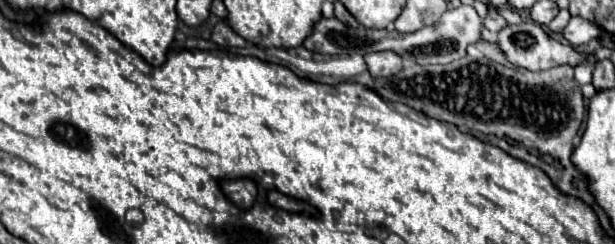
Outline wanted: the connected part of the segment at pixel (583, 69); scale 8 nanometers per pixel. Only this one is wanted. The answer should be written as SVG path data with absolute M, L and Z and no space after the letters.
M587 62L587 66L579 64L579 66L575 68L575 82L577 82L579 86L589 84L589 82L591 82L591 74L593 74L593 64L591 64L591 62Z

